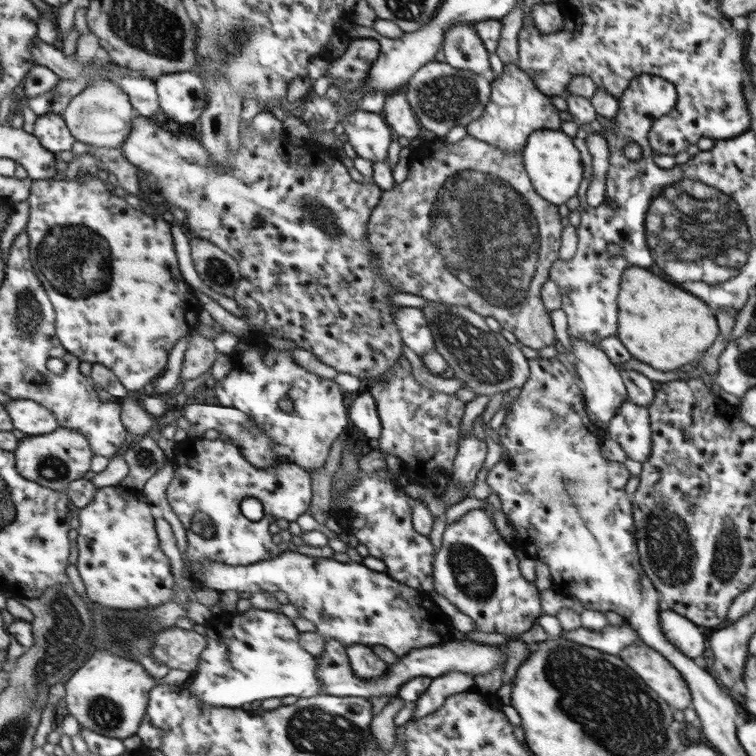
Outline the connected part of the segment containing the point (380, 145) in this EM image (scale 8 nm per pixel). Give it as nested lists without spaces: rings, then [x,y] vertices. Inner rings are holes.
[[[357,110],[344,115],[341,123],[345,128],[346,136],[348,136],[348,142],[353,146],[357,156],[373,163],[387,160],[390,143],[395,137],[394,132],[380,116],[380,113]]]

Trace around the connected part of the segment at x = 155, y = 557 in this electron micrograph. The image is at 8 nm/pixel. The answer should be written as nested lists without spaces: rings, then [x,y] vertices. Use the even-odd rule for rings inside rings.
[[[120,485],[99,489],[94,502],[82,509],[81,526],[78,528],[78,569],[92,602],[108,607],[134,610],[150,608],[150,606],[156,609],[160,605],[174,601],[174,586],[176,586],[177,578],[172,558],[163,549],[157,515],[158,512],[151,503],[142,502],[138,496],[130,494],[126,487],[120,488]]]

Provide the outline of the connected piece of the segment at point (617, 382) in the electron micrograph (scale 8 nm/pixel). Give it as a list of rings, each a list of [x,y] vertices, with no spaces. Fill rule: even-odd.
[[[574,340],[572,347],[574,347],[572,356],[575,370],[582,381],[583,394],[586,396],[587,414],[606,429],[611,420],[620,412],[620,407],[629,401],[626,383],[623,381],[621,371],[599,346],[594,346],[586,340]]]

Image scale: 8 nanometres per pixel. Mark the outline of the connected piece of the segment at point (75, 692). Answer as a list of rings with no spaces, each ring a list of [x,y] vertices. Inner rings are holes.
[[[98,650],[96,656],[64,684],[67,692],[67,708],[82,727],[112,738],[130,738],[134,734],[139,734],[144,717],[151,708],[152,691],[157,686],[181,685],[193,678],[188,671],[179,668],[171,670],[166,678],[156,678],[141,662],[120,658],[106,650]]]

